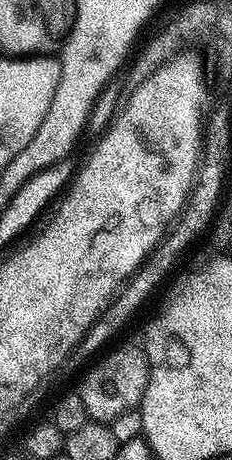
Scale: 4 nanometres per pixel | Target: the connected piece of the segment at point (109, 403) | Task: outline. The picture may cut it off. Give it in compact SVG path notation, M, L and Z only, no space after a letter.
M137 344L121 345L118 349L112 349L110 348L104 356L97 359L102 359L102 361L94 360L80 374L82 377L79 392L83 399L83 407L87 411L90 421L108 423L119 419L119 415L138 408L143 399L143 395L147 391L149 360L145 357L144 348L140 344Z

